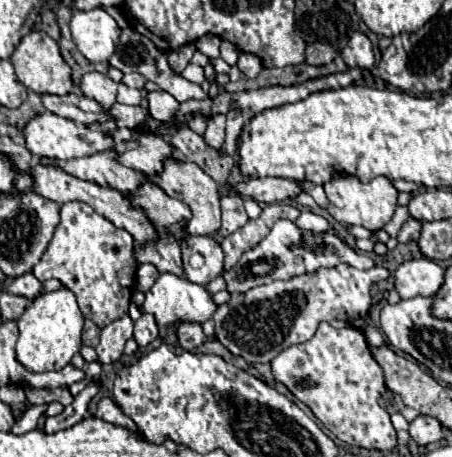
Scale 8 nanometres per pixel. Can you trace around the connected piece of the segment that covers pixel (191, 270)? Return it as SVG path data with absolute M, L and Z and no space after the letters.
M185 236L181 254L185 278L195 284L205 286L223 272L223 250L213 236Z

